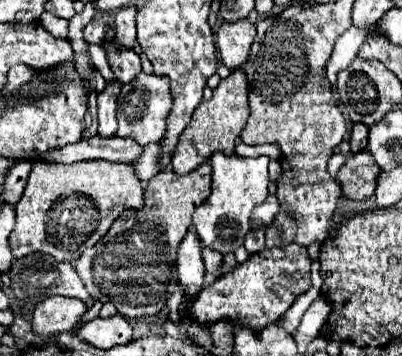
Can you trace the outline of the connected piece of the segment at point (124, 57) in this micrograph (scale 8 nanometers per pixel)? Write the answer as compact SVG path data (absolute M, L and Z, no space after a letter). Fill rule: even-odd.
M104 39L104 43L100 43L106 51L106 57L108 57L108 63L110 63L110 69L112 73L122 81L122 83L130 83L136 79L138 71L142 69L140 67L140 57L138 53L132 49L132 51L116 51L116 47L112 47L112 41Z

